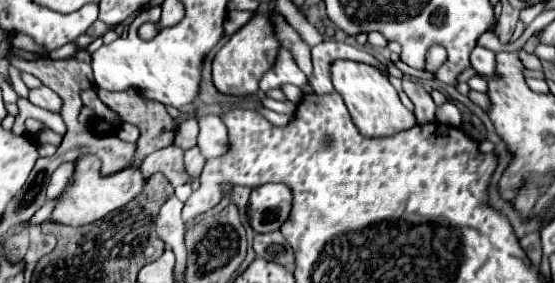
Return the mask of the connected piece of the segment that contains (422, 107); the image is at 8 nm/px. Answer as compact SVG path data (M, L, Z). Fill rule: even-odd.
M403 78L403 92L409 96L409 100L413 102L415 110L415 118L417 118L417 124L427 124L427 122L433 122L435 118L435 102L431 100L429 92L421 86L421 84L415 84L411 80L405 80Z

